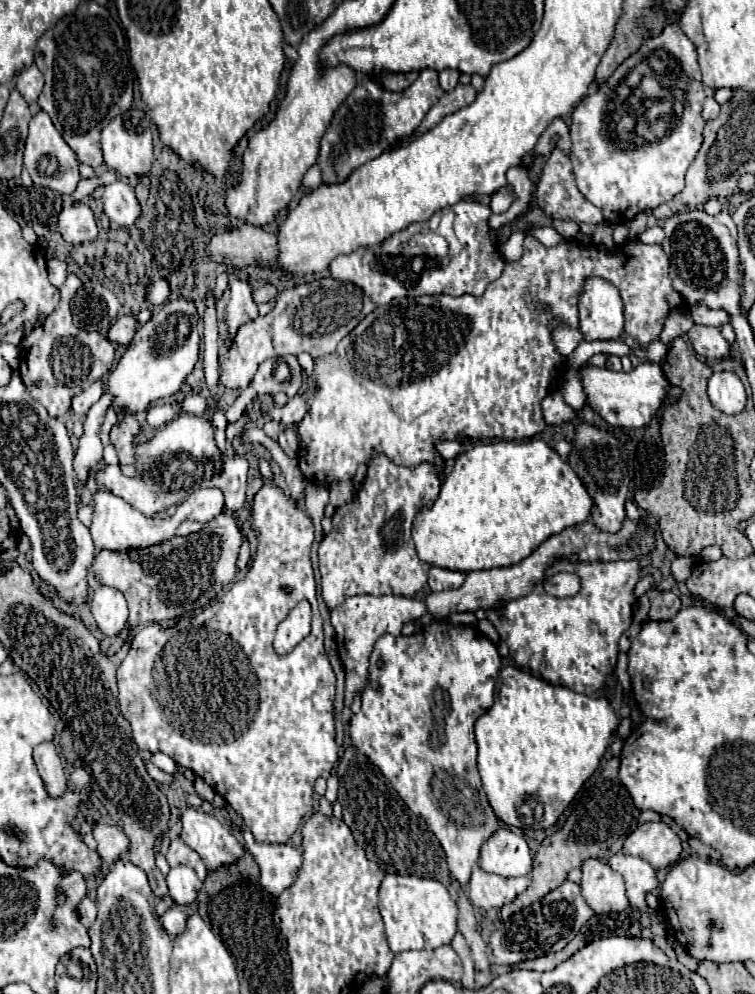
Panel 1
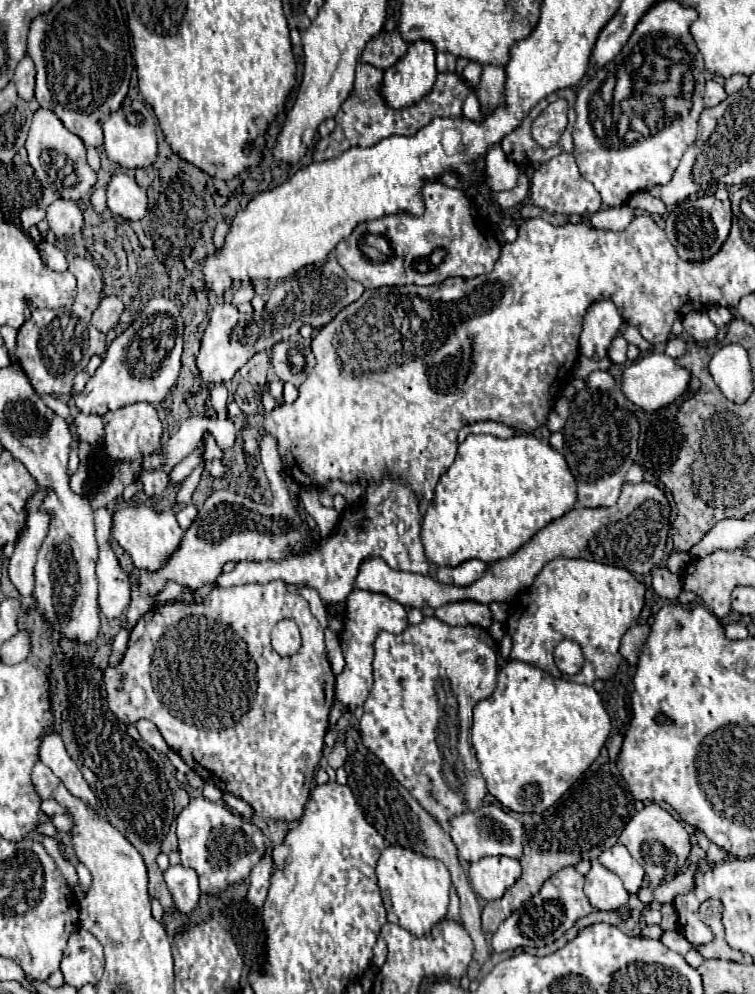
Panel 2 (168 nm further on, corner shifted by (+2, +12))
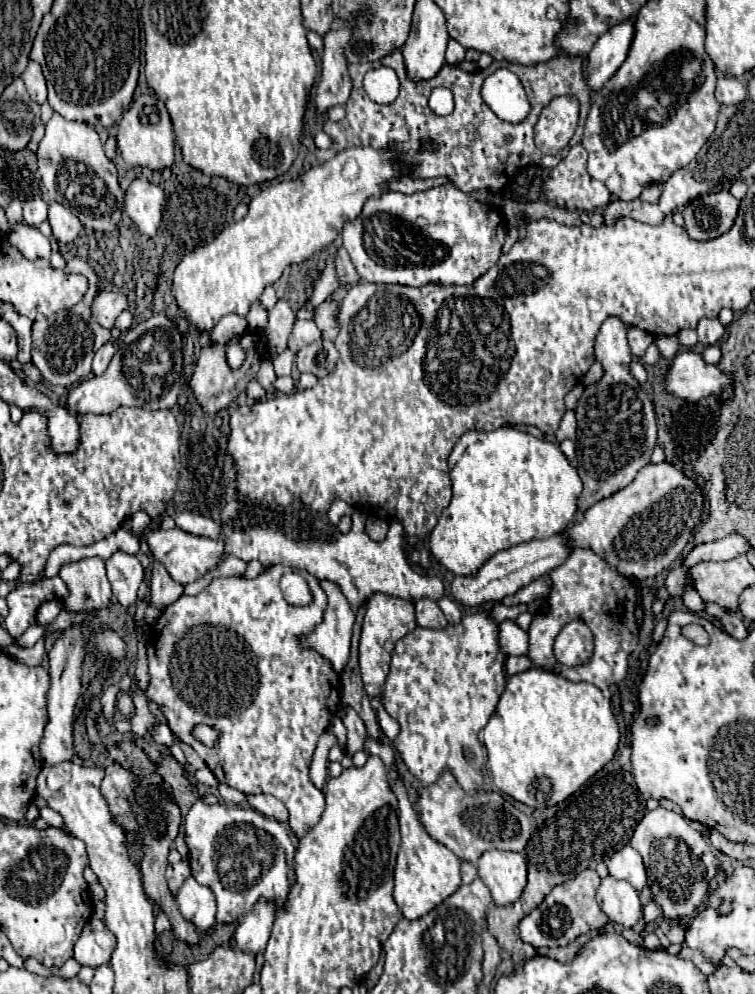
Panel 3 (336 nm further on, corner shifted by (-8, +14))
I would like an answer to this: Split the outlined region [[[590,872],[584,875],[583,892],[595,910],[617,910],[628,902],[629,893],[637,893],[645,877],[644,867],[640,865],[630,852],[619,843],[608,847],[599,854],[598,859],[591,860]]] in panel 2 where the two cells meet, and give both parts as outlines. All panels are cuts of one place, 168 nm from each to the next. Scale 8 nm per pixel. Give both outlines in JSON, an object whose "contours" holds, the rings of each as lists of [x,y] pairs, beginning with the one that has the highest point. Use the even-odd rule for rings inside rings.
{"contours":[[[[616,843],[602,851],[598,856],[598,861],[618,875],[628,893],[637,893],[640,890],[645,877],[644,867],[622,844]]],[[[598,859],[591,860],[590,872],[584,875],[583,892],[595,910],[617,910],[628,902],[629,893],[618,875],[605,868]]]]}

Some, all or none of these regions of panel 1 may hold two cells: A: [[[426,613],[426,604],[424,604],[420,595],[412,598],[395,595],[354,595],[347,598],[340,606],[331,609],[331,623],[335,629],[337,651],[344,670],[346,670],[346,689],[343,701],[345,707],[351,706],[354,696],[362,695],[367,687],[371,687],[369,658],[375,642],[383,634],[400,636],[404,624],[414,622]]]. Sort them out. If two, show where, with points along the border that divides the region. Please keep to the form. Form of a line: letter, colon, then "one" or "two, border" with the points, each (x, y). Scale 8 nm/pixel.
A: one

